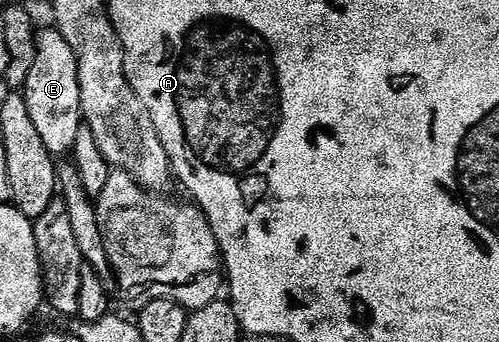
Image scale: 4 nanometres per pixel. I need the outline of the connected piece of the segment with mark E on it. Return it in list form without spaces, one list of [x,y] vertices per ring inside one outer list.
[[[55,26],[41,27],[36,33],[34,66],[30,66],[30,74],[24,83],[22,95],[26,110],[30,110],[30,119],[34,121],[48,153],[53,158],[67,157],[78,142],[78,130],[82,126],[78,62],[70,42],[62,38]]]

